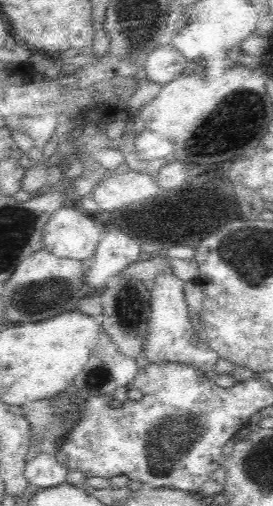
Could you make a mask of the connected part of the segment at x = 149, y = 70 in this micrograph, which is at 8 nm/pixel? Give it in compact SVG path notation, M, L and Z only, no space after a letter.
M174 44L159 45L148 53L142 68L148 80L162 87L184 74L186 59Z

